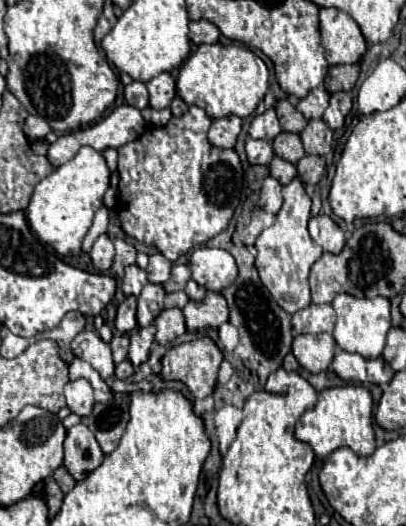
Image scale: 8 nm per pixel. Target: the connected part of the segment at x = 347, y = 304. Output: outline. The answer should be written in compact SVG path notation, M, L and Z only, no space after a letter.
M338 294L332 300L336 310L336 328L332 332L336 344L344 352L358 352L360 356L374 360L382 354L386 334L390 330L390 302L388 298L354 298L350 294Z

